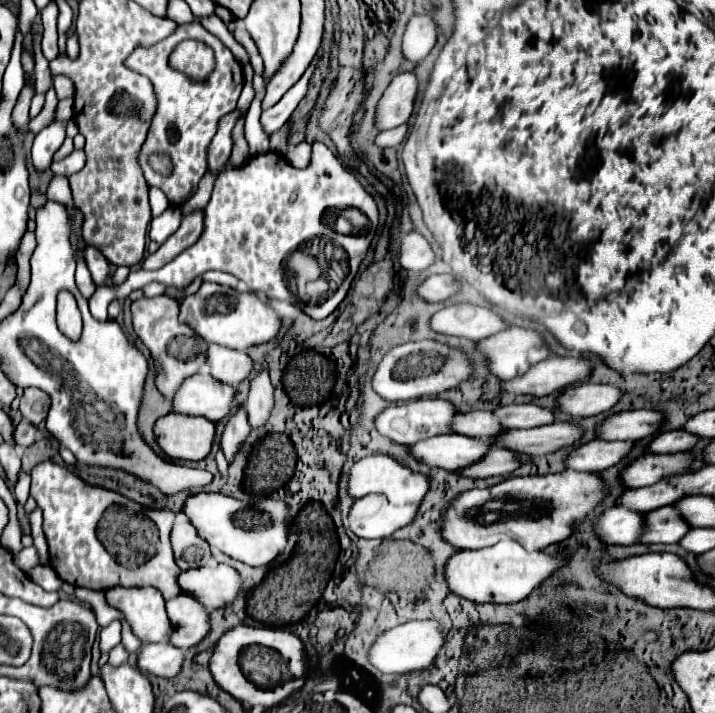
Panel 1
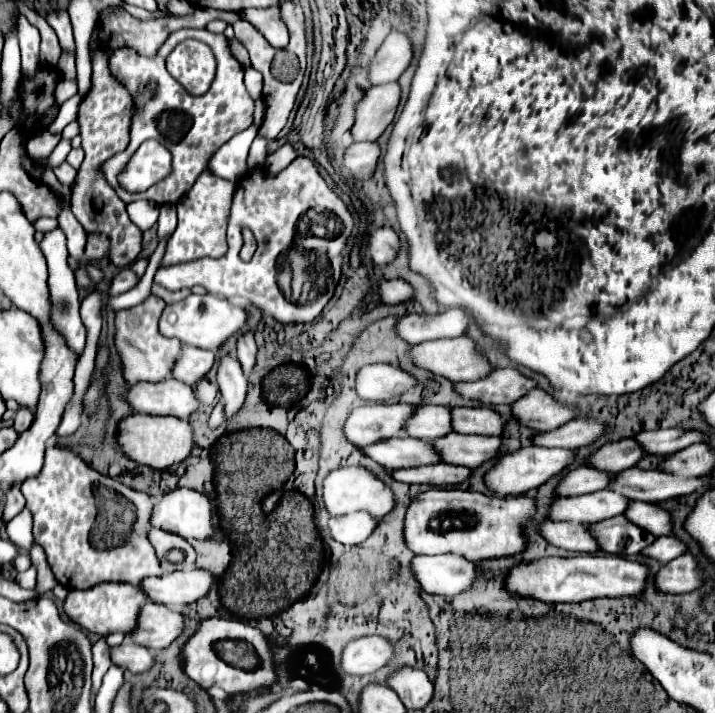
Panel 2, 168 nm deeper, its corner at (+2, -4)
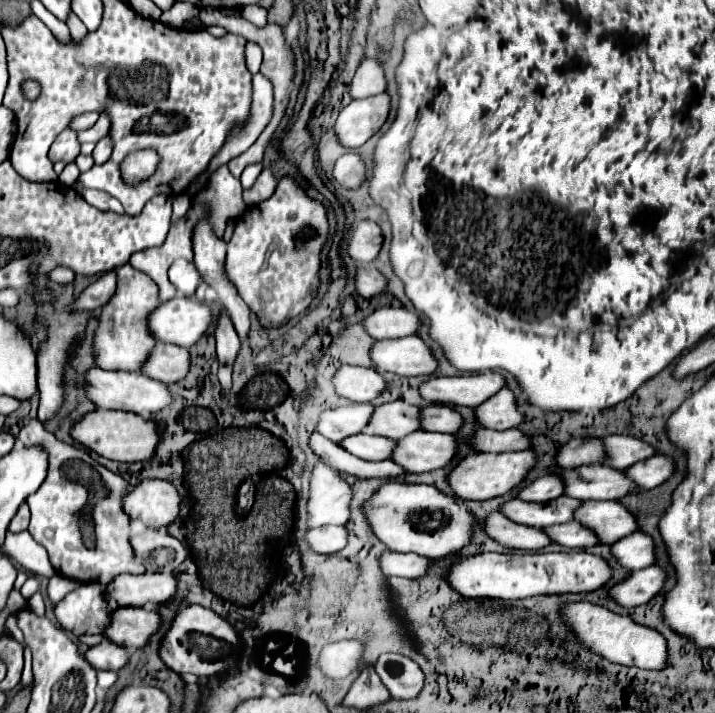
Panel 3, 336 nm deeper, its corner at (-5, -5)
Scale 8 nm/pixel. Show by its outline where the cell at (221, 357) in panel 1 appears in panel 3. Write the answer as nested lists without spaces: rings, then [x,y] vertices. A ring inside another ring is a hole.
[[[159,342],[143,364],[143,374],[157,382],[177,382],[185,378],[189,370],[189,350],[173,344]]]

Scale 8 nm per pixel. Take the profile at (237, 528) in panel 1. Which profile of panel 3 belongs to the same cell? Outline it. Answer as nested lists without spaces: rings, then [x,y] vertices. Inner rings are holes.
[[[141,480],[123,496],[123,512],[135,520],[143,520],[147,526],[163,528],[179,518],[181,496],[175,486],[165,480]]]

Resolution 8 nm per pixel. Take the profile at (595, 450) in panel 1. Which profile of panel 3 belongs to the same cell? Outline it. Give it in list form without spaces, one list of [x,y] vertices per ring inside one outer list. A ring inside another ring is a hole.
[[[501,452],[501,454],[469,454],[457,462],[457,466],[447,474],[449,488],[461,500],[487,500],[501,496],[517,486],[527,472],[535,466],[535,452]]]

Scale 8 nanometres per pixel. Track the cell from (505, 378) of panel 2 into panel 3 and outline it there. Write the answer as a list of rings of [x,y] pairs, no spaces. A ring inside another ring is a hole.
[[[487,372],[457,378],[429,378],[419,384],[419,394],[431,404],[475,408],[479,402],[485,402],[503,386],[505,380],[499,374]]]

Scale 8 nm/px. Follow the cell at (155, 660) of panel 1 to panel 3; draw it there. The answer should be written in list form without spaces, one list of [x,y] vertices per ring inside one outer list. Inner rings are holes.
[[[99,642],[97,646],[89,648],[83,658],[95,668],[95,670],[113,670],[117,672],[123,662],[127,662],[127,652],[121,646],[115,646],[113,642]]]

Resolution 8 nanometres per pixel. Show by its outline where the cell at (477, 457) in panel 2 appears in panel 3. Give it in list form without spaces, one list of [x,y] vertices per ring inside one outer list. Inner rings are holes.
[[[415,430],[395,442],[391,460],[405,472],[429,472],[445,468],[455,450],[457,444],[451,434]]]

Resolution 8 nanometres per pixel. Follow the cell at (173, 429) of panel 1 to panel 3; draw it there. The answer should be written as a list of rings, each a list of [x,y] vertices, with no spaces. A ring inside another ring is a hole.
[[[93,410],[83,414],[69,430],[71,438],[79,442],[81,446],[97,452],[103,458],[117,460],[117,462],[137,462],[147,460],[153,456],[157,444],[159,444],[159,432],[155,430],[153,420],[143,418],[139,414],[131,412],[119,412],[119,410]]]

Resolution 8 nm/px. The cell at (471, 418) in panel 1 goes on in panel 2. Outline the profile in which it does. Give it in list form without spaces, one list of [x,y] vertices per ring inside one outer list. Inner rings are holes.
[[[420,405],[420,413],[408,421],[408,435],[422,441],[436,441],[452,431],[452,411],[440,405]]]

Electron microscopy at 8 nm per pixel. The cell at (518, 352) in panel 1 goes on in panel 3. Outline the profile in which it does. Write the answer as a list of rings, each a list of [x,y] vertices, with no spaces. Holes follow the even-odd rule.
[[[417,336],[375,340],[369,350],[371,364],[377,372],[399,376],[429,376],[437,368],[429,346]]]

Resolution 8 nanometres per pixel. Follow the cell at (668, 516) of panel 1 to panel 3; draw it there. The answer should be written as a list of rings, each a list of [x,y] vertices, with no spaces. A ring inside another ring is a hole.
[[[565,522],[565,524],[555,524],[543,528],[547,538],[551,542],[567,546],[567,548],[587,548],[599,544],[599,538],[595,538],[595,532],[587,530],[585,526],[579,526],[579,522]]]

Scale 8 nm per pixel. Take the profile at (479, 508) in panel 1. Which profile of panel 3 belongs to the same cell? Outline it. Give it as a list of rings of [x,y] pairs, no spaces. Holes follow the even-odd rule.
[[[387,480],[383,482],[377,492],[365,500],[363,504],[365,518],[373,530],[373,534],[391,550],[395,552],[413,552],[425,558],[443,558],[449,554],[457,554],[463,546],[469,544],[471,540],[471,530],[477,526],[477,520],[467,512],[463,502],[455,500],[453,496],[441,494],[437,488],[427,486],[427,484],[405,484],[405,482],[395,482]]]

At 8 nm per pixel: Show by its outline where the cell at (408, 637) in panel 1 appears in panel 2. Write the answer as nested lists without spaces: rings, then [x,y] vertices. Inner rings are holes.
[[[382,635],[350,641],[342,655],[342,669],[352,675],[370,675],[386,667],[396,655],[396,647]]]

